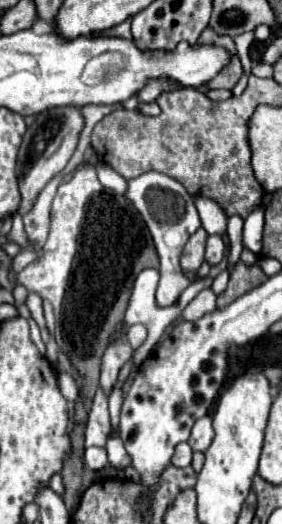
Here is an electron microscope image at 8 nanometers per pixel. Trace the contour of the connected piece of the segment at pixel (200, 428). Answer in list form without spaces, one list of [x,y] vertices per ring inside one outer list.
[[[203,416],[193,424],[193,430],[191,430],[191,436],[189,436],[187,442],[189,442],[189,446],[193,450],[199,450],[199,452],[205,452],[211,446],[211,442],[213,442],[213,426],[211,426],[209,416]]]

